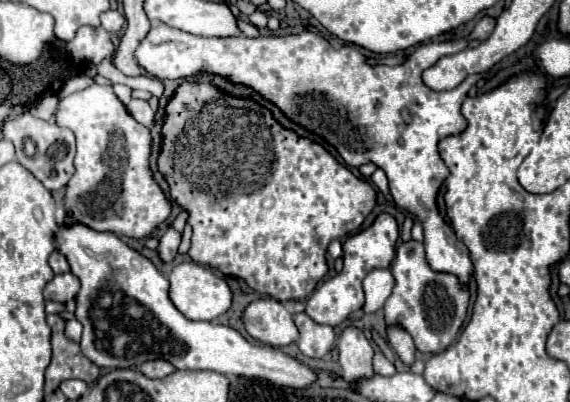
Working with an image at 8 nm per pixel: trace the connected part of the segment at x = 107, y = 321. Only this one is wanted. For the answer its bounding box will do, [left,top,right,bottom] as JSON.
[54,224,314,386]

